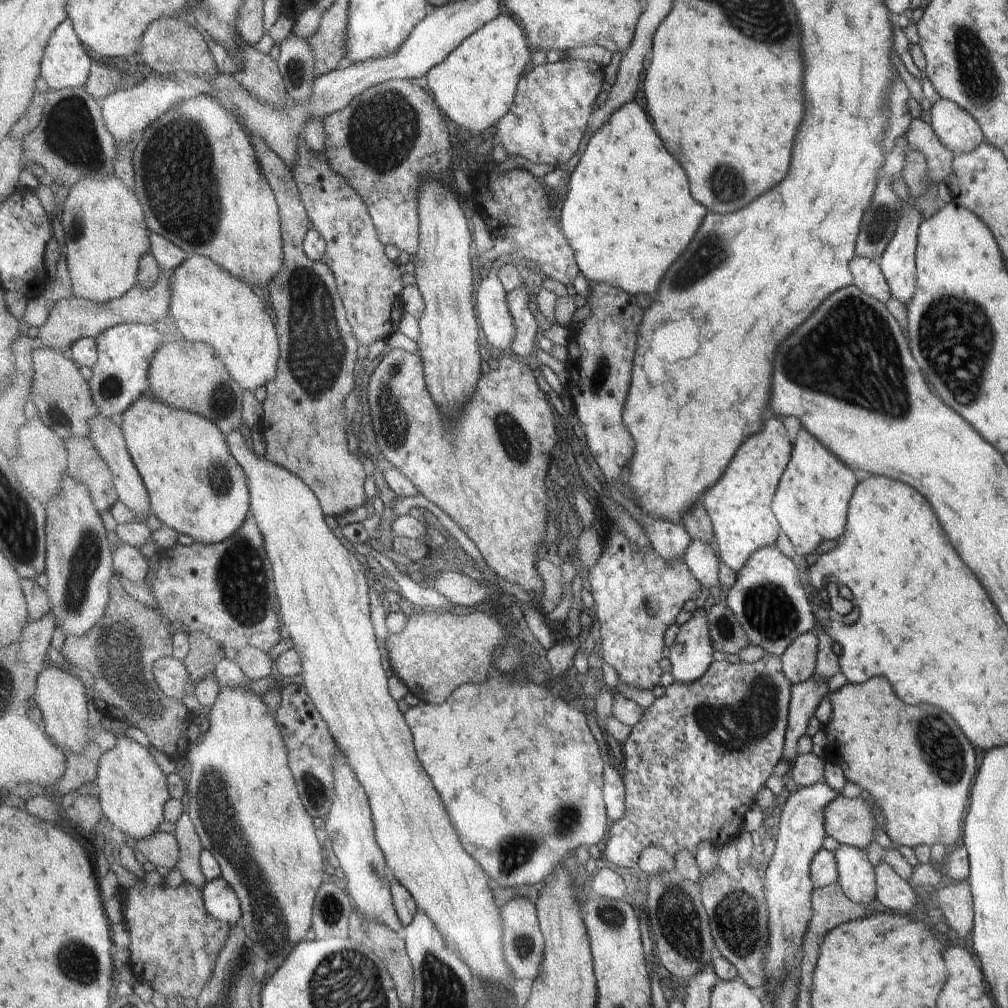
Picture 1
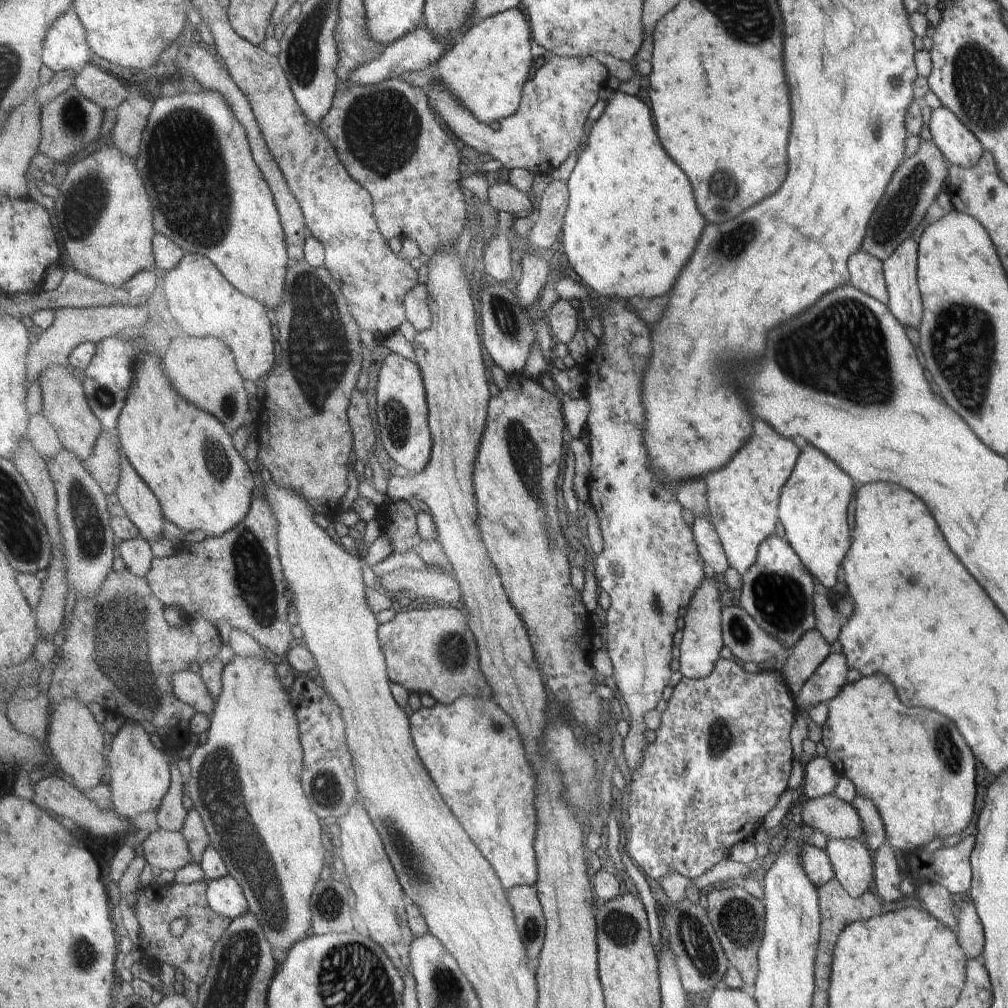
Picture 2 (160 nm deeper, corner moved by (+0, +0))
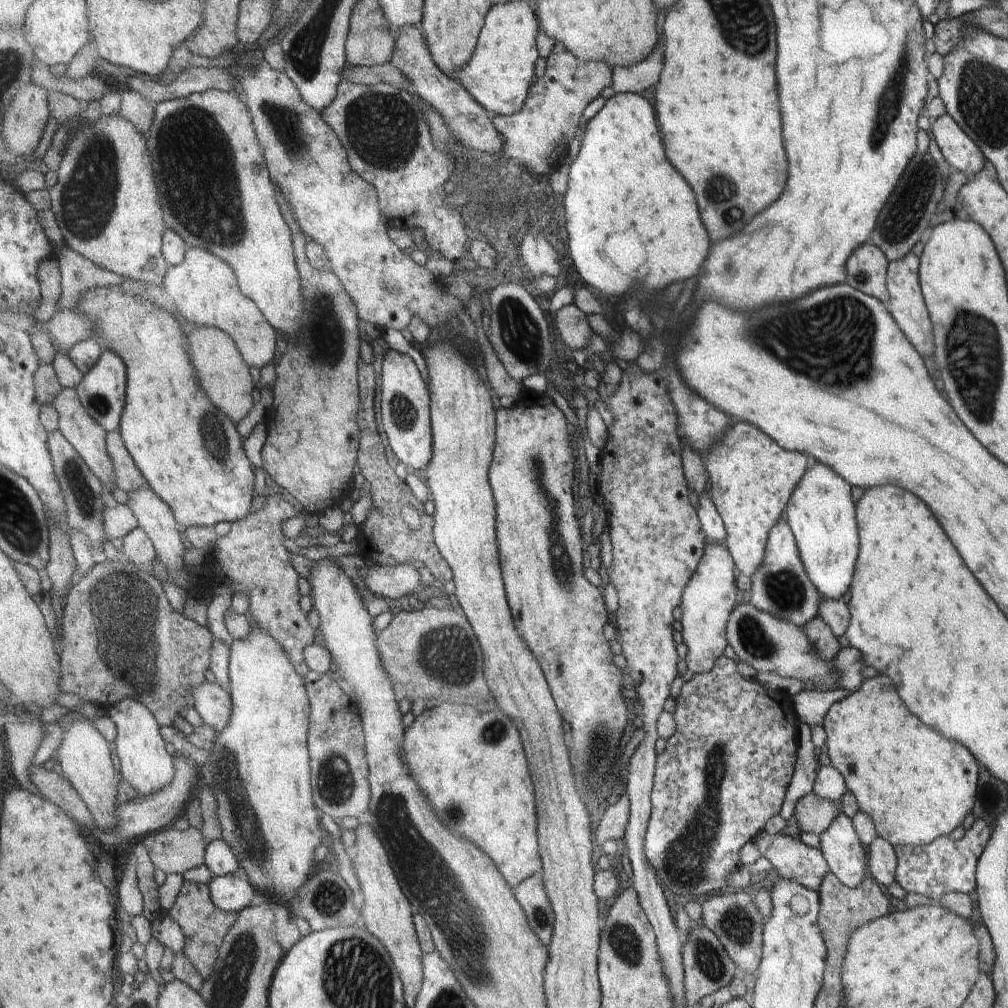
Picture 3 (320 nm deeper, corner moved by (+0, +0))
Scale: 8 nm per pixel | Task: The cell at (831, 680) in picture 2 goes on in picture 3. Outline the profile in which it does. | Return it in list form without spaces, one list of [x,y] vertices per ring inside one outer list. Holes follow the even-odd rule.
[[[851,646],[839,649],[831,662],[839,672],[836,677],[836,688],[847,688],[847,690],[855,692],[863,680],[859,673],[861,667],[864,666],[861,653]]]

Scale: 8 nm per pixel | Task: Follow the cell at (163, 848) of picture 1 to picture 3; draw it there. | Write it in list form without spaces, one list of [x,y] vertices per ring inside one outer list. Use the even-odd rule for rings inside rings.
[[[169,826],[162,831],[146,835],[140,843],[148,848],[156,868],[160,868],[167,876],[184,875],[188,870],[206,864],[208,843],[203,833],[195,827],[180,831]]]

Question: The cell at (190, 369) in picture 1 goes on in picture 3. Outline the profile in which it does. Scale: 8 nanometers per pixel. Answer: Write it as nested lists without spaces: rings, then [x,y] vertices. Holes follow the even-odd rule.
[[[193,328],[189,334],[191,340],[191,360],[195,360],[195,368],[199,368],[199,380],[203,380],[203,390],[215,404],[226,412],[235,424],[241,422],[253,410],[254,378],[250,366],[243,360],[235,342],[229,334],[219,332],[217,328]]]

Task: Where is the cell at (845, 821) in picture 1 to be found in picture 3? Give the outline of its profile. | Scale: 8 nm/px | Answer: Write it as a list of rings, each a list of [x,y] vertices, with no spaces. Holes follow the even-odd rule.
[[[813,792],[802,796],[795,803],[792,812],[801,832],[813,832],[813,834],[819,835],[837,813],[839,813],[839,807],[836,802],[820,799]]]

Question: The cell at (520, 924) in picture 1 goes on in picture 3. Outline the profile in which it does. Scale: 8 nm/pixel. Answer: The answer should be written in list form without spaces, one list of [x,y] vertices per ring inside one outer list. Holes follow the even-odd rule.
[[[542,874],[529,877],[518,887],[513,888],[512,892],[523,904],[527,918],[531,920],[531,928],[535,928],[539,940],[549,948],[554,936],[556,914],[542,877]]]

